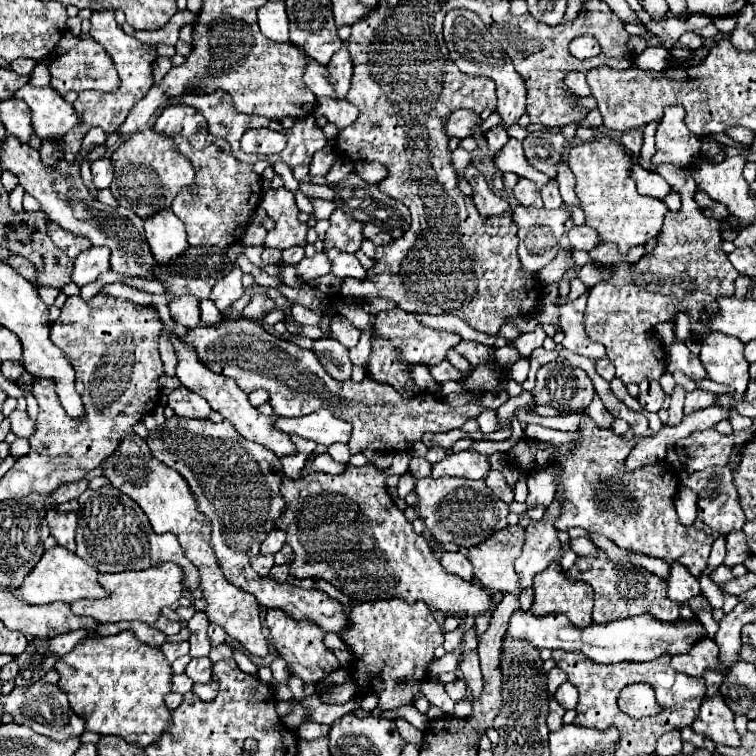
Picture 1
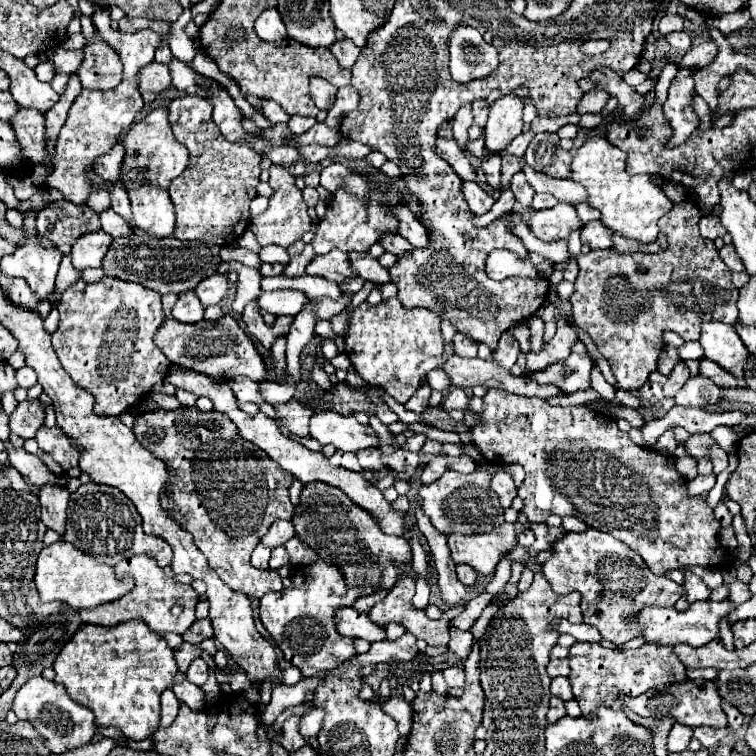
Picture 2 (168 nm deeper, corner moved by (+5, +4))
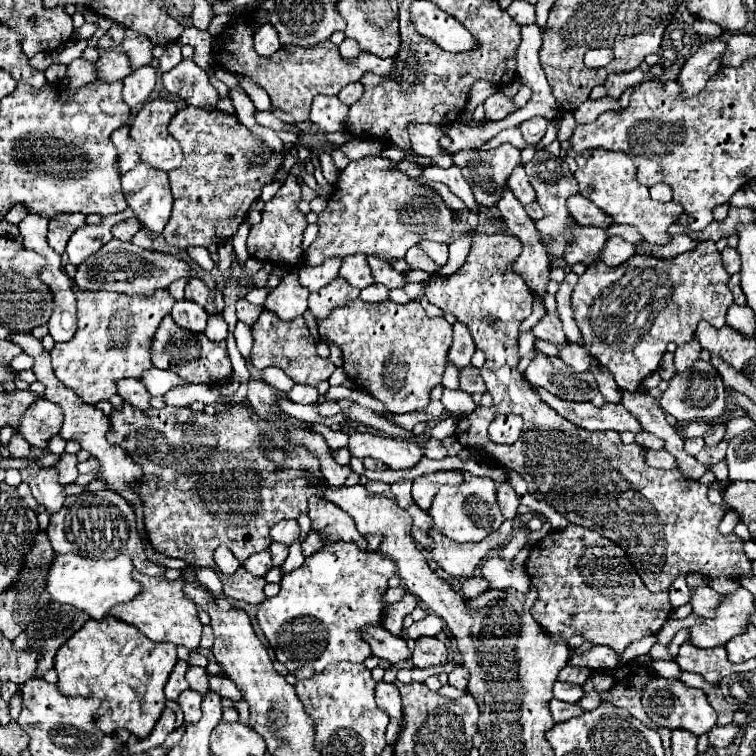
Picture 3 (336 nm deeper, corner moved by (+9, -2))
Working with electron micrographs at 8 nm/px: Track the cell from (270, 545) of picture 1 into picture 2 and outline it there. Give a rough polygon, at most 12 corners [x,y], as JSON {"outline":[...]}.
{"outline":[[276,520],[262,536],[266,548],[276,548],[294,536],[288,520]]}

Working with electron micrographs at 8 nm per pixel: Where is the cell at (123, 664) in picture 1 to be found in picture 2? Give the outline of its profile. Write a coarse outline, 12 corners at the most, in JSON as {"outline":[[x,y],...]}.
{"outline":[[143,620],[84,624],[54,682],[144,740],[160,726],[174,650]]}

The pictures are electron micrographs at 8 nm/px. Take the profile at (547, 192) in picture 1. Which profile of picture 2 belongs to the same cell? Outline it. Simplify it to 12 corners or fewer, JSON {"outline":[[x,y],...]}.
{"outline":[[536,194],[534,210],[552,208],[558,204],[550,194]]}

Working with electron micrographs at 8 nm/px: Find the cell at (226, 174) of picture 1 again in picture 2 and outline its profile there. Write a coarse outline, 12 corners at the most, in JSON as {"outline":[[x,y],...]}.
{"outline":[[204,98],[168,104],[190,152],[168,188],[178,240],[246,230],[260,154],[230,144]]}

